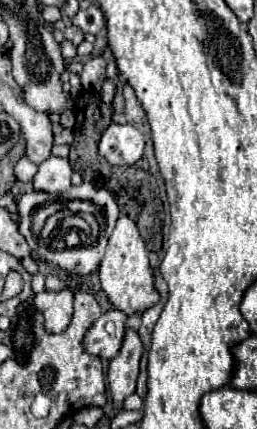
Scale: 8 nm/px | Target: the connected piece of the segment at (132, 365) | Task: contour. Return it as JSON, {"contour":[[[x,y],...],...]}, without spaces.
{"contour":[[[126,330],[124,344],[114,360],[110,360],[110,372],[108,372],[108,384],[114,408],[122,408],[124,398],[134,394],[136,390],[136,378],[138,378],[138,364],[142,356],[142,342],[138,332]]]}

